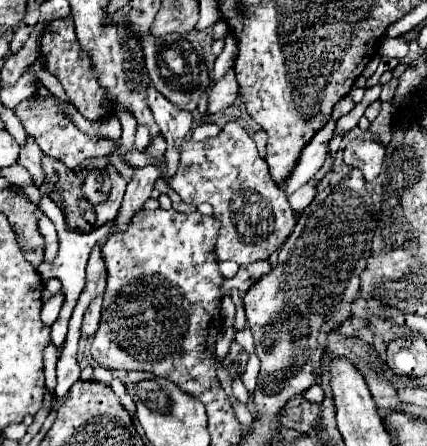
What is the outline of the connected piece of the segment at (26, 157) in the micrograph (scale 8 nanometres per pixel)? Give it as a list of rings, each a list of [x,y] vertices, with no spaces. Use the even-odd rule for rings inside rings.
[[[29,137],[27,145],[21,147],[19,163],[21,163],[23,167],[29,169],[31,177],[33,177],[33,183],[35,183],[37,187],[41,187],[41,185],[43,185],[43,179],[45,179],[45,175],[43,175],[43,167],[41,167],[41,155],[43,155],[41,149],[37,149],[33,137]]]

